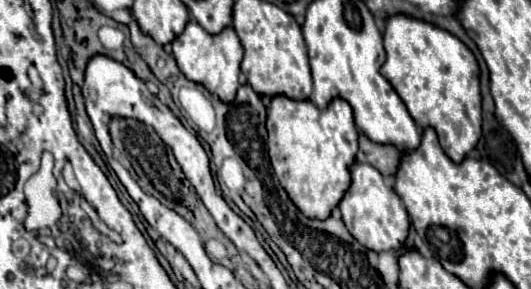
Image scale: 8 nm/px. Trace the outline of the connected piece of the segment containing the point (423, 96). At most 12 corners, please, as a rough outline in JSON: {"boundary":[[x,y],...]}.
{"boundary":[[386,22],[414,122],[460,164],[482,134],[480,68],[450,32]]}

